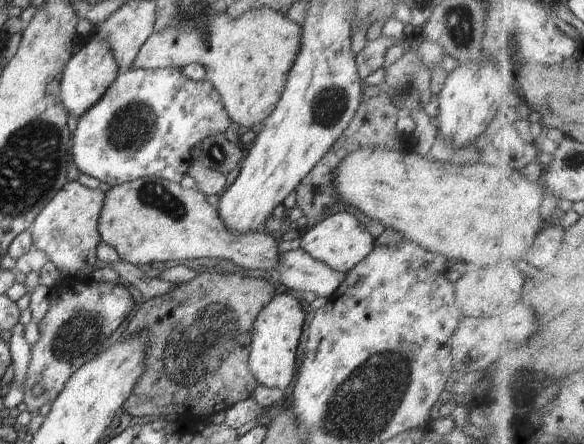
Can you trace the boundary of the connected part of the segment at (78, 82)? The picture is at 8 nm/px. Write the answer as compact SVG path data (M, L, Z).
M97 34L91 37L79 52L67 61L62 72L60 98L63 106L65 106L65 110L73 118L83 116L91 106L95 106L103 98L103 94L109 90L109 86L113 84L119 72L119 66L115 62L113 54L111 54L109 42L99 38Z

